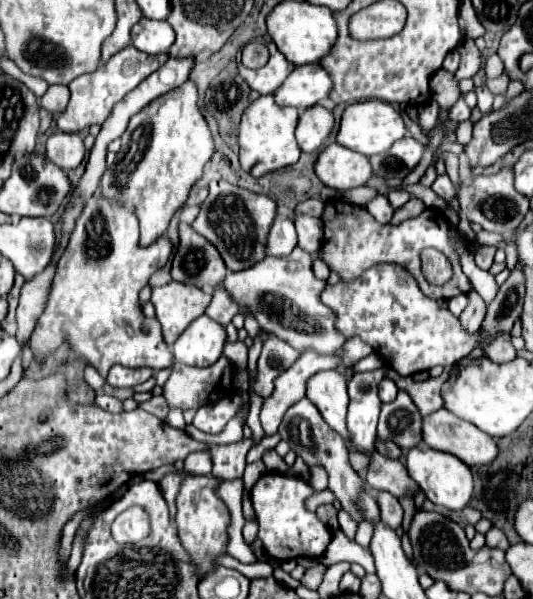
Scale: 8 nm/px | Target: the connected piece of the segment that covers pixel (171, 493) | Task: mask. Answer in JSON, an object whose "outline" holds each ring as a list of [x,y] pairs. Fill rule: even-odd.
{"outline":[[[173,472],[173,474],[167,474],[167,476],[159,482],[159,486],[161,486],[161,492],[163,492],[167,504],[169,504],[171,516],[175,516],[175,512],[177,512],[177,508],[175,508],[175,498],[177,498],[177,492],[179,492],[179,488],[181,488],[181,478],[179,478],[175,472]]]}

